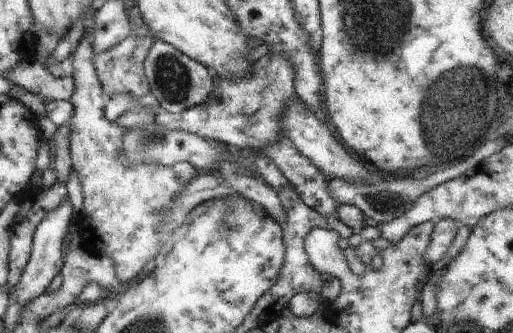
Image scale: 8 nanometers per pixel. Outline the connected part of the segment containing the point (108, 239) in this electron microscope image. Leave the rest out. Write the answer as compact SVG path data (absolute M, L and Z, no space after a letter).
M89 31L77 43L73 51L72 61L74 91L70 98L73 107L72 117L68 123L70 127L69 150L72 167L78 172L82 184L84 203L77 225L77 235L82 244L95 254L106 254L115 263L116 277L129 282L142 274L142 268L150 259L161 259L168 247L158 244L156 226L162 217L172 211L175 205L183 204L183 191L191 179L199 173L198 169L188 162L176 162L171 166L148 165L133 163L127 168L121 163L121 141L126 128L117 126L105 118L105 105L109 102L104 94L103 87L95 72L91 37Z

